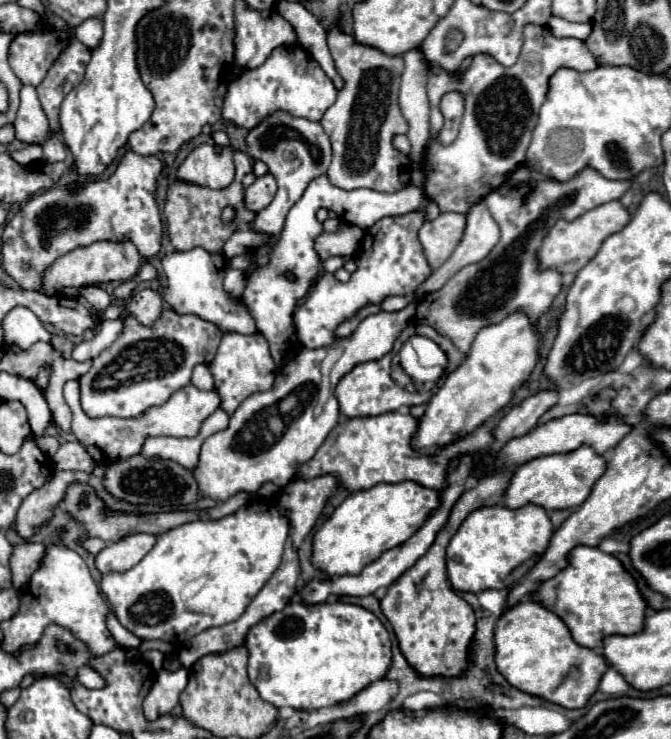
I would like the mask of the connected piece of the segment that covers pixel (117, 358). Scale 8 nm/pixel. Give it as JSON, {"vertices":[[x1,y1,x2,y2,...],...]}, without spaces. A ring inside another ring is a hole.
{"vertices":[[164,309,154,327,142,327,138,319,126,317,122,335,102,355,94,357,90,371,80,377,82,409,90,417,136,417,148,407,162,405,170,395,190,385,192,369,198,363,208,365,218,351,222,331,198,315,178,315]]}

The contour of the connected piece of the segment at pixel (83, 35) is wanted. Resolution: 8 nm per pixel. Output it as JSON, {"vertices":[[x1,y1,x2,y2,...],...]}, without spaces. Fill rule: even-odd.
{"vertices":[[86,19,82,25,76,27,76,39,86,43,86,47,94,49,102,41,102,21,100,19]]}

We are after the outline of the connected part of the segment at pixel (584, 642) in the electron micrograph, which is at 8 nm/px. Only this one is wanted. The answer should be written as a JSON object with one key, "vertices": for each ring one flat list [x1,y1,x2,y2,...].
{"vertices":[[574,547,570,551,570,563,554,579,542,581,532,593,532,599,556,613,570,629,572,639,588,649,600,649,604,635,632,635,644,627,646,601,636,581,616,557,596,547]]}

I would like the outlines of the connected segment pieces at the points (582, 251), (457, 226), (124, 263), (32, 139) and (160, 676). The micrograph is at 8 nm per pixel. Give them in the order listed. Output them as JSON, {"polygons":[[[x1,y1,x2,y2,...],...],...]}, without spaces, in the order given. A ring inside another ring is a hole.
{"polygons":[[[610,201,604,205,598,205,590,211,586,211,584,215,580,215,574,221,564,221,560,219,546,235,546,239,542,241,542,247,538,251,538,263,540,267,548,269,556,269,562,275,566,273,576,273,580,271,600,249,600,245,604,243,606,237,610,237,612,233,620,231,626,223,630,221,630,213,626,207,622,207,620,201]],[[442,213,422,225,418,239,422,237,422,249,432,269,438,269,454,253,456,245,462,239,464,227,466,217,460,213]],[[98,241,86,247,76,247,74,251,58,257,46,271,42,273,42,287,44,295,58,293,58,287,82,287,82,285,98,285,104,281,128,281,140,269,140,253,138,249,126,241]],[[26,85,20,91,20,107,16,113,16,139,22,143,42,143,50,133,46,113,38,101,36,89]],[[183,666,175,672,160,669,144,699,144,717,154,721,160,715,168,715,179,704,180,694,186,688,189,676,188,669]]]}

